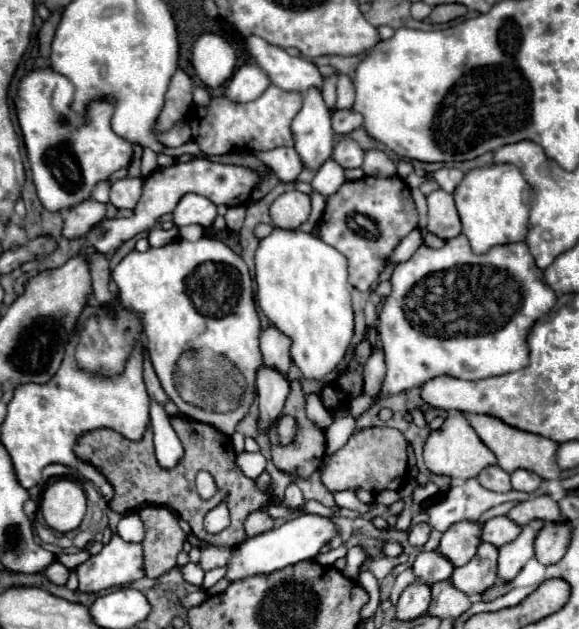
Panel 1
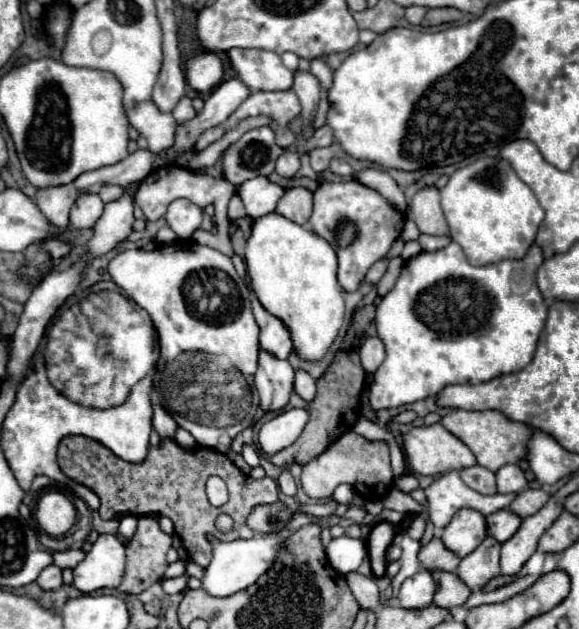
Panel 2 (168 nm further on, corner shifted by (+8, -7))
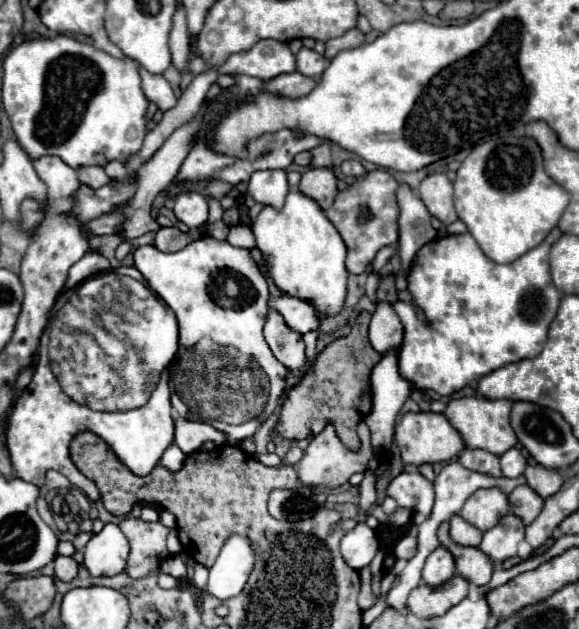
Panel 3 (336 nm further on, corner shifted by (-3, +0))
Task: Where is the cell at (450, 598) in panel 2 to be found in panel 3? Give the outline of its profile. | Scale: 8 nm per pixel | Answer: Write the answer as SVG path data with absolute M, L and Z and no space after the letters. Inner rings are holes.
M443 522L439 526L439 542L455 556L459 576L479 586L491 580L493 566L495 566L491 558L487 558L487 554L483 554L475 546L455 546L455 542L451 542L451 536L449 536L449 522Z

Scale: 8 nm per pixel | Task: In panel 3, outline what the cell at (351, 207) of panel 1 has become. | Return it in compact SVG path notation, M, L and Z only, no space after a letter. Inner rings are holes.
M373 170L373 172L367 172L363 176L363 180L357 180L347 190L339 192L335 198L335 204L325 212L347 246L345 266L347 266L349 274L363 274L365 268L373 262L375 254L383 246L397 244L397 234L399 234L399 226L397 226L399 206L395 200L397 188L399 188L399 182L389 172ZM363 206L367 206L371 212L371 218L367 220L367 224L359 222L359 214L361 214Z

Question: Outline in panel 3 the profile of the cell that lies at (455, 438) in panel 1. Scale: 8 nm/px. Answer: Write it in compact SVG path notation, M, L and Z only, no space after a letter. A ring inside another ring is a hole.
M407 412L405 416L401 416L395 424L395 444L399 446L401 460L405 466L449 462L465 448L459 432L449 424L449 420L443 414L435 412Z

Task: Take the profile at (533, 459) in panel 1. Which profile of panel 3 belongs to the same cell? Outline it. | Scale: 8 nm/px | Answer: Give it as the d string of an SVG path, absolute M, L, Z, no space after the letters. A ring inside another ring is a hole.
M483 396L453 398L447 404L443 414L451 422L451 426L461 434L465 448L483 448L495 456L501 456L503 452L507 452L517 444L515 432L511 430L511 424L509 424L511 400L487 400Z

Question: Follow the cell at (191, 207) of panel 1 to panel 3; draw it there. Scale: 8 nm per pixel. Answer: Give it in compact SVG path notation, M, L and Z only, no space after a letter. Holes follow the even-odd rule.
M181 192L173 200L173 212L179 222L189 228L197 228L207 222L207 200L199 192Z

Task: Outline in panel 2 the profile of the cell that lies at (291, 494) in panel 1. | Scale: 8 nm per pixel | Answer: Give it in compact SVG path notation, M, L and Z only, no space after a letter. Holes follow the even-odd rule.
M286 469L282 471L282 475L280 475L280 479L278 479L278 485L280 485L280 491L282 491L284 495L288 495L288 497L294 497L294 495L296 495L296 483L294 483L290 471L286 471Z

